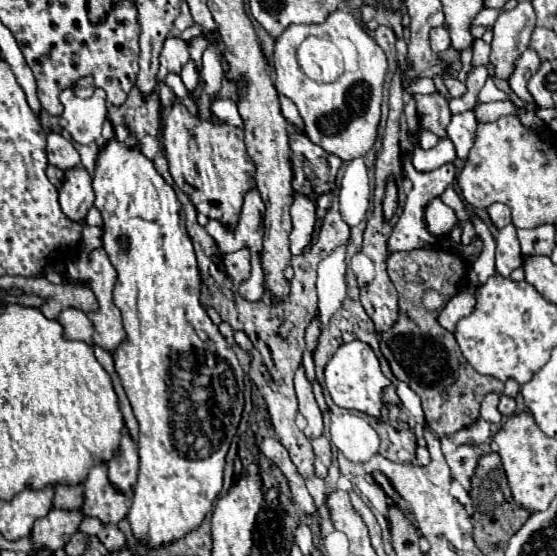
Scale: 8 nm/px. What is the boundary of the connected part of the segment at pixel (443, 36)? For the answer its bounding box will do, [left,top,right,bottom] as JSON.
[430,27,450,53]

